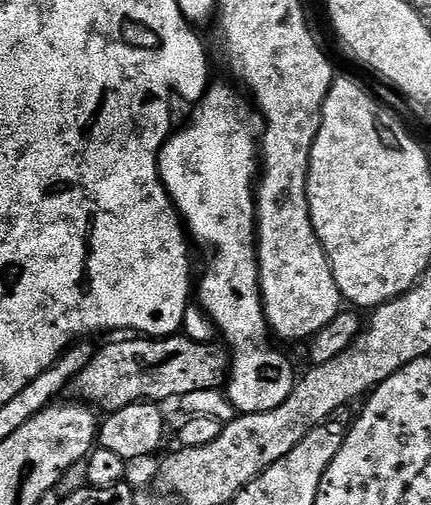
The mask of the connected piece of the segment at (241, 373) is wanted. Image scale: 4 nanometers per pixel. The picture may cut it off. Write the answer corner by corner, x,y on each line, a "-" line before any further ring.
213,83
195,105
192,125
173,131
160,150
160,181
180,213
187,235
208,248
208,269
198,280
199,307
216,324
230,349
226,381
228,401
237,413
249,416
273,412
298,383
288,360
268,345
270,329
260,297
256,257
256,197
258,140
248,129
235,87

